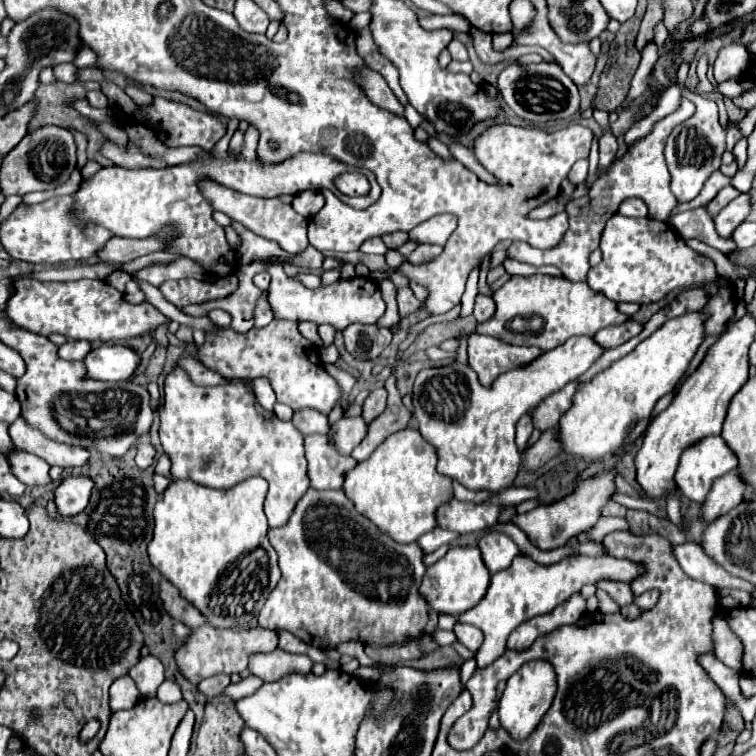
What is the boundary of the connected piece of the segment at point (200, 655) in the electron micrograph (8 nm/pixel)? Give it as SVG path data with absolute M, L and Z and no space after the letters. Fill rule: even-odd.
M204 624L192 632L188 642L176 650L176 662L180 672L194 684L198 684L204 678L216 676L216 674L240 674L248 668L248 658L252 654L260 652L274 652L278 646L278 636L272 630L264 628L252 628L252 630L226 630L226 628L214 628L210 624Z

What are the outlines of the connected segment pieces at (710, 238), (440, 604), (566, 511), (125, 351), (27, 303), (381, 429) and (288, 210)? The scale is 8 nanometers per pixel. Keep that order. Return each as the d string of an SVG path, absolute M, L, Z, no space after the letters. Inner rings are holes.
M698 208L698 210L688 210L688 212L680 212L672 218L672 228L682 236L682 238L696 238L702 240L704 244L720 250L722 254L730 256L732 252L736 252L736 244L734 240L726 240L720 238L714 230L714 222L708 216L706 208Z
M456 546L450 548L444 558L440 558L436 564L428 566L424 584L422 584L422 596L430 602L430 608L438 614L452 614L460 616L468 608L476 606L490 584L490 572L484 566L482 552L478 546Z
M610 470L610 472L602 472L602 474L596 474L588 480L584 480L570 496L566 496L564 500L560 502L554 502L554 504L548 504L548 506L538 506L526 514L520 514L520 516L514 516L510 522L514 526L518 526L526 536L528 540L540 548L540 550L554 550L554 548L560 548L564 546L570 538L578 536L580 532L586 532L590 530L598 518L600 518L600 510L602 506L610 500L610 496L614 494L614 476L616 476L616 470Z
M102 344L84 358L84 364L92 378L116 382L116 380L128 380L140 366L140 360L142 356L128 346Z
M34 278L14 280L14 294L6 304L8 318L34 334L50 336L62 334L72 340L88 342L114 342L148 334L150 328L158 328L168 322L150 302L130 304L124 296L106 284L104 280L76 280L76 282L40 282Z
M394 378L388 380L386 388L388 388L388 406L386 406L386 410L376 420L370 422L368 436L352 452L352 458L358 460L358 462L366 460L376 450L376 446L382 444L382 440L386 440L390 434L410 426L412 414L402 404L402 396L400 396L400 392L398 392L398 388L394 384Z
M204 180L200 182L200 190L204 192L204 196L208 196L210 204L228 214L232 220L244 224L248 230L252 230L254 234L266 238L266 240L274 240L278 242L278 246L288 252L288 254L300 254L306 250L308 246L308 238L306 238L306 226L308 226L308 218L300 216L294 212L294 208L290 204L284 204L282 200L278 198L270 198L270 200L264 200L264 198L254 198L254 196L246 196L246 194L240 194L240 192L234 192L234 190L228 190L216 182L210 182L210 180Z

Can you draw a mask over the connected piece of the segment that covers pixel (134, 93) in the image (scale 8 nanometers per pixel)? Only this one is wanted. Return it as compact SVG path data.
M136 84L128 85L125 92L141 107L148 107L152 103L153 97Z

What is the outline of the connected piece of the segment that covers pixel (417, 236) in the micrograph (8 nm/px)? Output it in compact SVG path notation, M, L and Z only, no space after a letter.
M438 214L422 224L418 224L414 230L410 230L410 238L426 244L440 244L444 246L450 234L456 228L456 218L452 214Z

